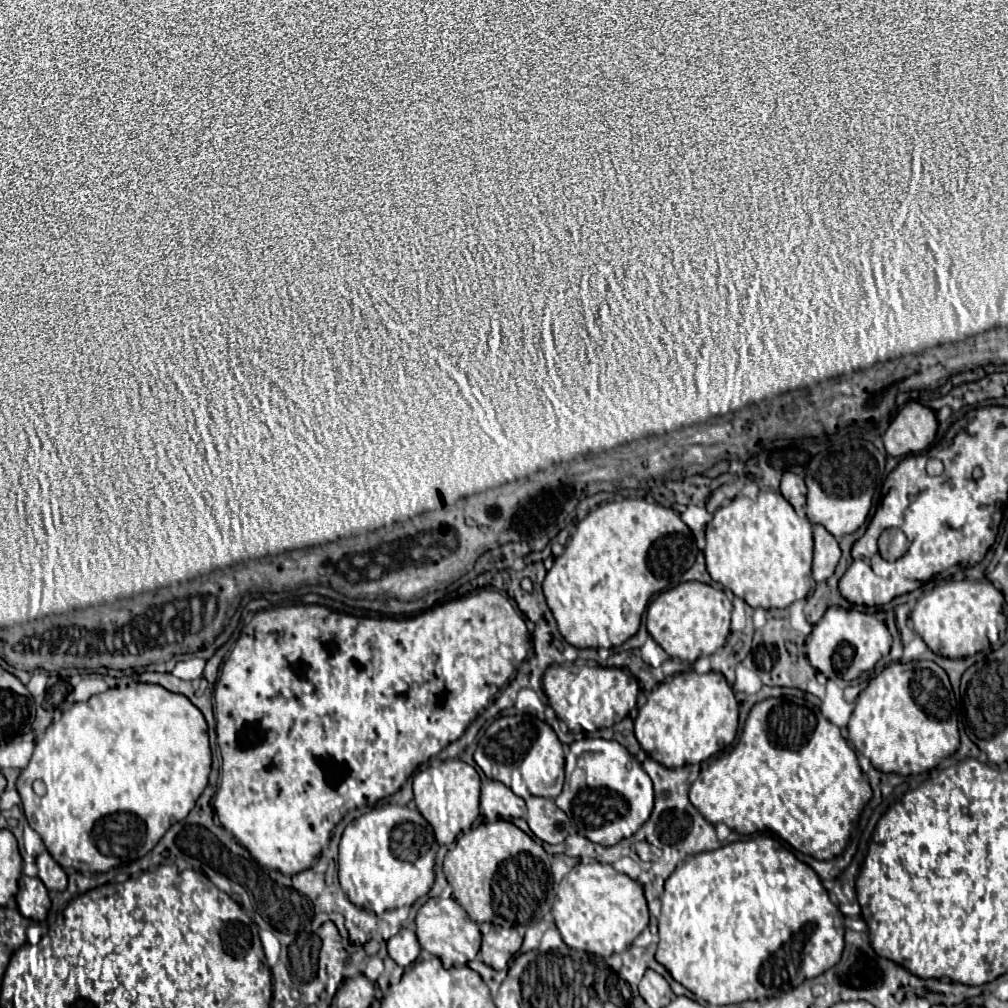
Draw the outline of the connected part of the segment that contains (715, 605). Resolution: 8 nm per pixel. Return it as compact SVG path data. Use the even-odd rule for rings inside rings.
M684 582L676 588L660 592L647 607L646 627L650 636L666 650L668 656L682 662L696 662L700 656L710 656L726 644L730 634L732 602L722 590L702 582Z

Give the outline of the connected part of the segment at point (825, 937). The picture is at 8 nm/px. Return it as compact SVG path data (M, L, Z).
M754 836L750 840L740 840L726 844L714 852L702 852L698 856L686 858L666 880L666 888L662 894L662 914L658 918L658 932L660 932L660 942L656 950L656 960L670 972L670 976L680 982L684 988L688 988L700 1002L724 1006L724 1004L742 1004L746 1000L756 1000L760 1002L762 996L776 998L784 992L794 990L808 978L816 978L828 968L832 968L844 950L844 916L838 910L838 906L830 900L826 888L822 886L818 874L804 862L800 862L790 850L786 850L780 840L770 838L770 836Z

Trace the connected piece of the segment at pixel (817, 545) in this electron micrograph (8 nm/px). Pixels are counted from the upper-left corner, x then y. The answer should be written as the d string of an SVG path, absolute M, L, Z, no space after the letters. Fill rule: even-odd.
M814 524L812 528L814 528L812 576L816 582L824 582L836 570L836 564L840 560L840 546L838 546L836 538L830 536L830 532L826 532L826 528L822 528L818 524Z

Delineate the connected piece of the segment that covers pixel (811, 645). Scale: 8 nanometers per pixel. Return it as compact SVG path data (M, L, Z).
M828 608L826 614L822 616L822 620L818 624L814 624L814 630L812 634L806 638L806 656L808 656L808 662L822 674L826 674L828 678L842 678L842 680L854 680L858 678L862 672L868 672L874 668L874 664L886 656L890 652L893 637L886 626L886 612L877 611L874 614L864 614L864 612L858 612L858 610L846 610L846 608Z

